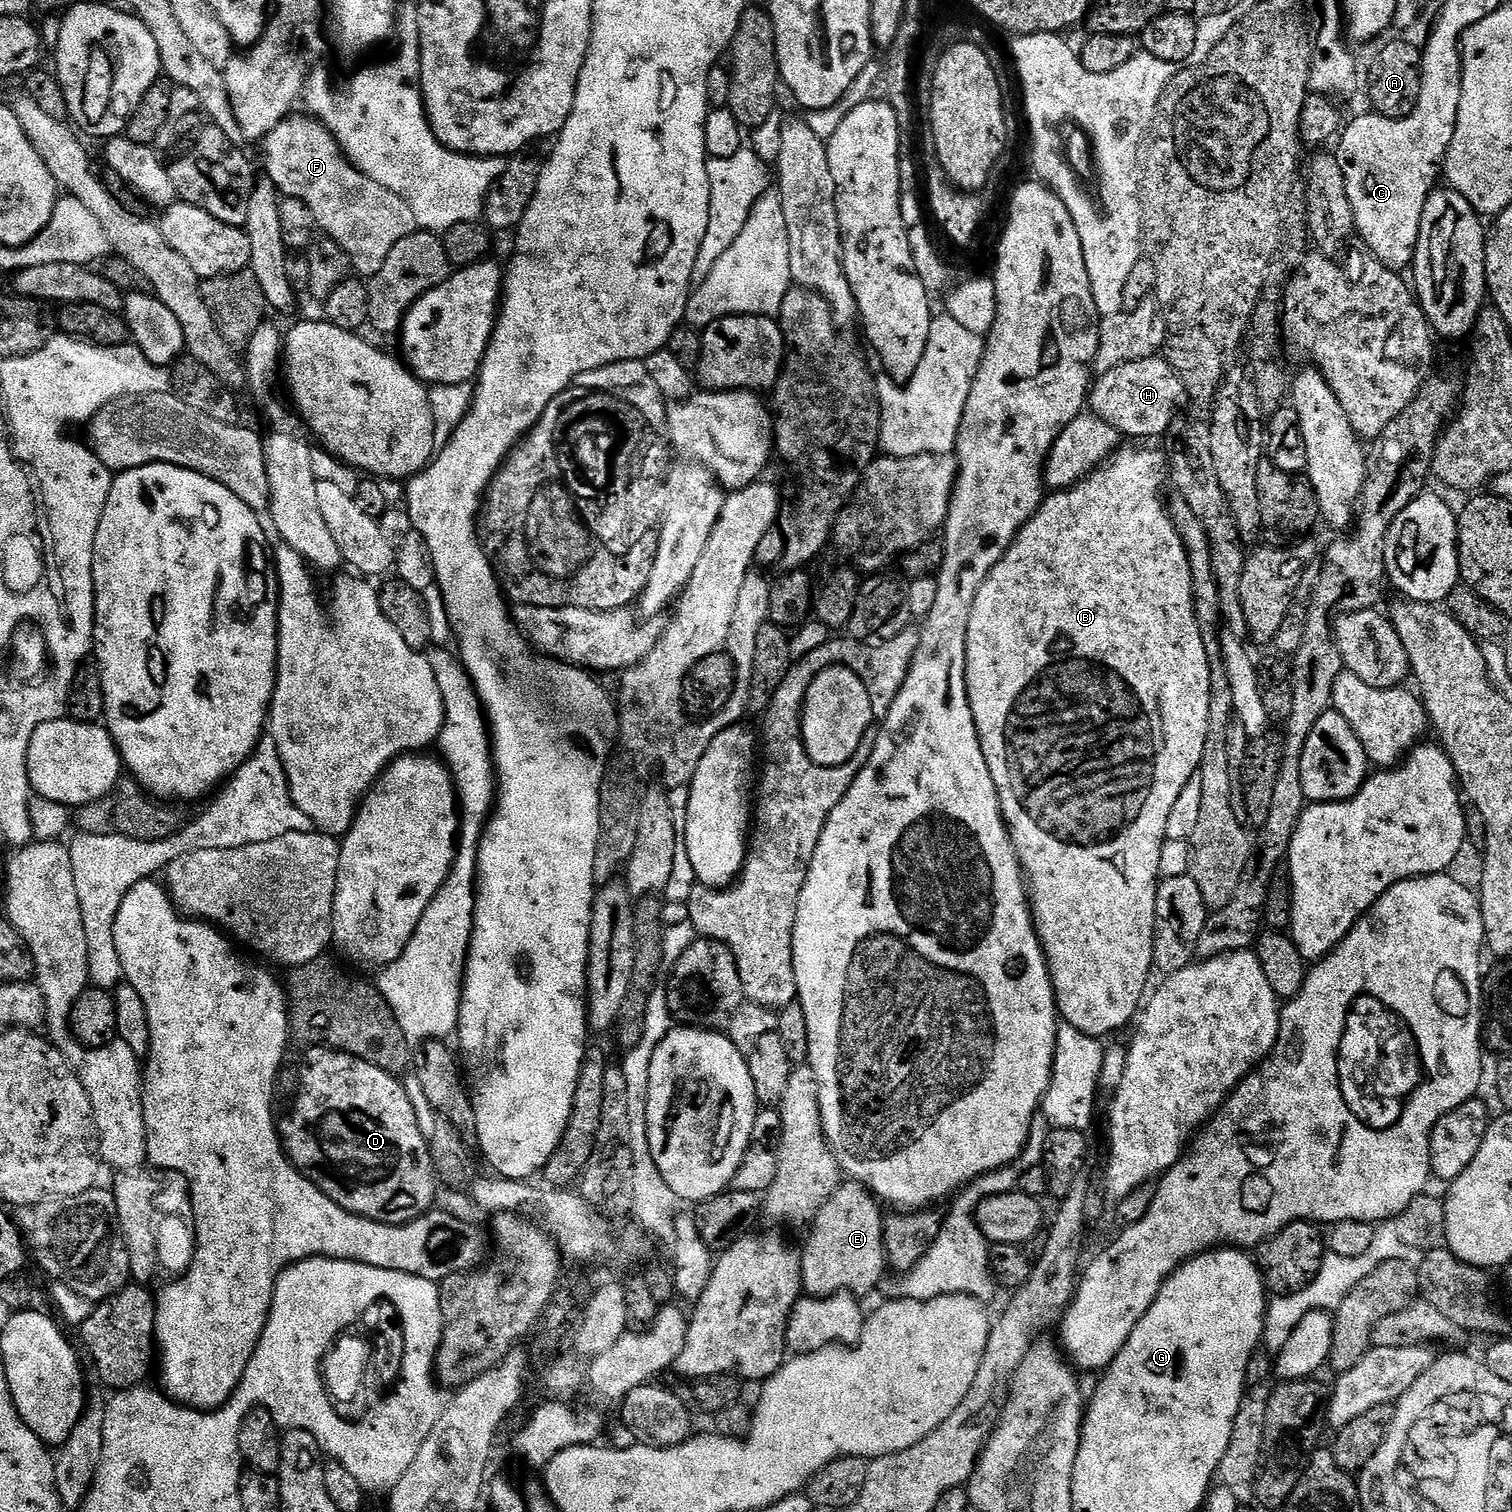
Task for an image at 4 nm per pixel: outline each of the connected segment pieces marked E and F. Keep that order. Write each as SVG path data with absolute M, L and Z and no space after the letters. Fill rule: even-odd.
M844 1182L834 1194L830 1194L810 1225L812 1233L808 1241L802 1244L802 1282L809 1297L823 1298L851 1292L857 1298L864 1298L867 1292L879 1286L886 1273L885 1215L881 1201L862 1184Z
M307 114L296 115L289 115L263 138L263 175L274 182L281 197L306 202L317 229L342 246L351 267L355 271L357 268L361 277L373 276L394 245L417 231L414 214L410 214L410 206L401 202L398 194L378 186L378 182L356 169L319 120ZM387 204L394 205L392 212L384 212Z

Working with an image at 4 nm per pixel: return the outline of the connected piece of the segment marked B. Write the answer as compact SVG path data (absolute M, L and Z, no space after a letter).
M1124 446L1124 447L1121 447L1121 448L1120 448L1120 449L1119 449L1119 450L1118 450L1118 451L1116 451L1116 452L1115 452L1115 453L1114 453L1114 454L1113 454L1113 456L1112 456L1112 458L1111 458L1111 460L1109 460L1109 461L1108 461L1108 463L1107 463L1107 464L1105 464L1105 465L1103 465L1103 466L1101 466L1101 467L1099 467L1099 468L1097 468L1097 469L1096 469L1096 471L1095 471L1095 472L1092 472L1092 473L1090 473L1090 475L1088 475L1088 477L1087 477L1087 478L1086 478L1086 479L1085 479L1085 480L1081 480L1081 481L1080 481L1080 483L1078 483L1078 484L1074 484L1074 485L1072 485L1072 487L1070 487L1070 488L1065 488L1065 489L1063 489L1063 490L1056 490L1056 491L1053 491L1053 492L1052 492L1052 493L1051 493L1051 495L1049 495L1049 496L1048 496L1048 497L1047 497L1047 499L1045 499L1045 501L1044 501L1044 503L1043 503L1043 504L1041 504L1041 505L1040 505L1040 509L1038 509L1038 510L1037 510L1037 511L1036 511L1036 513L1035 513L1035 514L1033 514L1033 515L1032 515L1032 521L1031 521L1031 522L1029 522L1029 523L1028 523L1028 524L1027 524L1027 526L1026 526L1026 527L1024 527L1024 529L1023 529L1023 530L1022 530L1022 531L1021 531L1021 532L1020 532L1020 535L1019 535L1019 536L1017 536L1017 538L1016 538L1016 541L1014 541L1014 543L1012 543L1012 546L1011 546L1011 548L1010 548L1010 550L1009 550L1009 551L1008 551L1008 552L1007 552L1007 553L1006 553L1006 555L1005 555L1005 556L1003 556L1003 557L1002 557L1002 558L1001 558L1001 560L1000 560L1000 562L999 562L999 564L998 564L998 566L996 566L996 567L995 567L995 568L994 568L994 570L992 570L992 571L991 571L991 572L990 572L990 574L989 574L989 575L988 575L988 577L987 577L987 578L986 578L986 582L982 582L982 590L978 590L978 598L974 598L974 610L970 610L970 630L966 630L966 686L967 686L967 687L968 687L968 701L969 701L969 702L970 702L970 710L971 710L971 711L972 711L972 713L973 713L973 714L974 714L974 722L975 722L975 723L976 723L976 729L977 729L977 730L978 730L978 738L979 738L979 739L980 739L980 745L981 745L981 746L982 746L982 754L983 754L983 755L984 755L984 757L985 757L985 758L986 758L986 762L987 762L987 763L988 763L988 769L989 769L989 770L990 770L990 774L991 774L991 775L992 775L992 777L993 777L993 778L994 778L994 786L995 786L995 787L996 787L996 793L997 793L997 794L998 794L998 798L999 798L999 799L1000 799L1000 809L1001 809L1001 810L1002 810L1002 812L1003 812L1003 814L1004 814L1004 823L1005 823L1005 824L1007 824L1007 826L1008 826L1008 831L1009 831L1009 833L1010 833L1010 835L1011 835L1011 837L1012 837L1012 844L1013 844L1013 845L1015 845L1015 847L1016 847L1016 855L1017 855L1017 856L1019 856L1019 857L1020 857L1020 863L1021 863L1021 865L1022 865L1022 866L1023 866L1023 869L1024 869L1024 870L1025 870L1025 871L1026 871L1026 874L1027 874L1027 877L1028 877L1028 878L1029 878L1029 879L1030 879L1030 900L1031 900L1031 902L1030 902L1030 903L1031 903L1031 905L1032 905L1032 916L1033 916L1033 919L1034 919L1034 923L1035 923L1035 925L1036 925L1036 934L1037 934L1037 936L1039 936L1039 937L1040 937L1040 945L1042 945L1042 947L1044 947L1044 957L1045 957L1045 958L1046 958L1046 959L1047 959L1047 960L1048 960L1048 969L1049 969L1049 970L1050 970L1050 974L1051 974L1051 975L1052 975L1052 985L1053 985L1053 986L1054 986L1054 988L1055 988L1055 990L1056 990L1056 1006L1057 1006L1057 1009L1058 1009L1058 1012L1059 1012L1059 1015L1060 1015L1060 1016L1061 1016L1061 1017L1062 1017L1062 1020L1063 1020L1063 1023L1065 1023L1065 1024L1069 1024L1069 1025L1070 1025L1070 1026L1074 1026L1074 1027L1078 1027L1078 1028L1080 1028L1080 1030L1081 1030L1081 1031L1082 1031L1082 1032L1084 1032L1084 1033L1086 1033L1086 1034L1087 1034L1087 1036L1095 1036L1095 1037L1097 1037L1097 1038L1105 1038L1105 1037L1104 1037L1104 1036L1108 1036L1108 1035L1110 1035L1110 1034L1111 1034L1111 1032L1116 1032L1116 1031L1118 1031L1118 1030L1119 1030L1119 1028L1124 1028L1124 1027L1126 1027L1126 1026L1127 1026L1127 1024L1128 1024L1128 1023L1130 1023L1130 1024L1129 1024L1129 1025L1131 1025L1131 1024L1132 1024L1132 1023L1133 1023L1133 1021L1135 1021L1135 1020L1136 1020L1136 1019L1137 1019L1137 1016L1138 1016L1138 1013L1139 1013L1139 1012L1140 1012L1140 1011L1141 1011L1141 1008L1142 1008L1142 1005L1143 1005L1143 1004L1144 1004L1144 1003L1145 1003L1145 1000L1146 1000L1146 993L1147 993L1147 992L1148 992L1148 991L1149 991L1149 988L1148 988L1148 979L1150 979L1150 978L1151 978L1151 976L1154 976L1154 952L1155 952L1155 942L1156 942L1156 886L1157 886L1157 884L1159 884L1159 883L1160 883L1160 881L1161 881L1161 879L1162 879L1162 877L1161 877L1161 874L1160 874L1160 859L1161 859L1161 858L1162 858L1162 846L1163 846L1163 845L1164 845L1164 841L1165 841L1165 839L1166 839L1166 837L1167 837L1167 823L1168 823L1168 822L1170 822L1170 812L1171 812L1171 811L1172 811L1172 810L1174 810L1174 802L1178 802L1178 794L1182 794L1182 790L1186 790L1186 786L1187 786L1187 785L1188 785L1188 784L1189 784L1189 782L1190 782L1190 781L1192 781L1192 779L1193 779L1193 778L1194 778L1194 777L1195 777L1195 776L1196 776L1196 775L1197 775L1197 773L1199 773L1199 771L1200 771L1200 763L1201 763L1201 762L1202 762L1202 754L1203 754L1203 753L1204 753L1204 751L1205 751L1205 750L1206 750L1206 742L1207 742L1207 741L1208 741L1208 735L1209 735L1209 734L1210 734L1210 673L1211 673L1211 670L1212 670L1212 665L1213 665L1213 661L1212 661L1212 660L1211 660L1211 659L1209 659L1209 660L1208 660L1208 644L1207 644L1207 642L1206 642L1206 641L1204 641L1204 640L1207 640L1207 639L1206 639L1206 633L1205 633L1205 632L1203 632L1203 630L1201 630L1201 628L1200 628L1200 619L1199 619L1199 618L1197 618L1197 617L1196 617L1196 595L1195 595L1195 594L1194 594L1194 590L1193 590L1193 589L1192 589L1192 566L1191 566L1191 564L1190 564L1190 562L1189 562L1189 561L1188 561L1188 551L1187 551L1187 549L1185 549L1185 548L1184 548L1184 540L1183 540L1183 538L1182 538L1182 537L1181 537L1181 536L1180 536L1180 531L1179 531L1179 530L1177 530L1177 529L1176 529L1176 523L1175 523L1175 521L1173 521L1173 520L1172 520L1172 513L1171 513L1171 511L1170 511L1170 508L1169 508L1169 505L1168 505L1168 504L1167 504L1167 503L1166 503L1166 500L1163 500L1163 496L1164 496L1164 480L1165 480L1165 484L1166 484L1166 477L1167 477L1167 476L1168 476L1168 475L1169 475L1169 472L1170 472L1170 464L1169 464L1169 461L1168 461L1168 460L1167 460L1167 459L1166 459L1166 456L1165 456L1165 453L1164 453L1164 456L1163 456L1163 454L1162 454L1162 453L1160 453L1160 452L1155 452L1155 450L1154 450L1154 449L1152 449L1152 448L1127 448L1127 446Z

